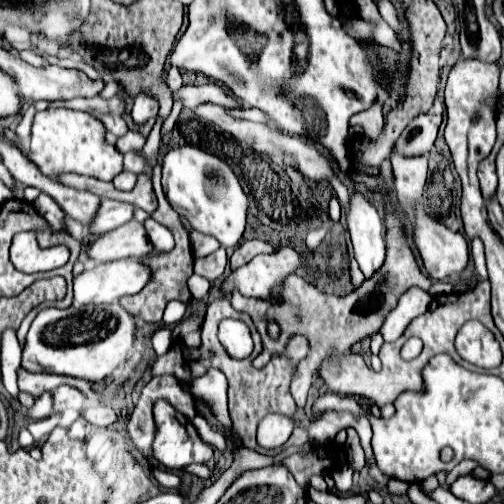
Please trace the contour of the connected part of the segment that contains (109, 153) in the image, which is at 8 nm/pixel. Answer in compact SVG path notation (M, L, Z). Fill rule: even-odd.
M46 109L36 113L32 123L32 145L28 159L44 173L78 173L112 181L124 169L124 155L106 141L106 127L102 121L84 111L72 109Z

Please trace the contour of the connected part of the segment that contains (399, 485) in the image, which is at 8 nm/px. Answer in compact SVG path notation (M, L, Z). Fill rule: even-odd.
M390 479L388 485L386 485L386 489L388 489L390 495L406 495L408 487L410 485L406 481L400 481L400 479Z

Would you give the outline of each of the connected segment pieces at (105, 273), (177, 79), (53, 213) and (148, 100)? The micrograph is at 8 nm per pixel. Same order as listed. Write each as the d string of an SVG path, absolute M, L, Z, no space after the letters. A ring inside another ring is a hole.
M118 259L100 263L94 269L82 271L78 277L74 277L74 305L102 305L102 303L114 303L120 301L124 295L136 295L144 289L144 285L150 281L152 269L144 263L144 259Z
M171 67L165 76L166 84L172 91L177 91L183 85L182 76L177 67Z
M41 193L33 202L33 205L36 211L40 213L40 217L46 219L46 223L50 225L50 229L54 233L66 231L66 223L64 223L66 215L64 215L64 211L60 209L59 205L50 196Z
M138 93L134 99L134 107L132 107L132 117L136 123L144 123L148 121L152 115L158 115L158 101L156 97L148 95L148 93Z

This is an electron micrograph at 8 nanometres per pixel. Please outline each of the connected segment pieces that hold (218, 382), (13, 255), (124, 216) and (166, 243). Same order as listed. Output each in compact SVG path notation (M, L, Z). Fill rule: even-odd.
M208 369L202 377L196 377L192 383L188 383L190 393L204 399L212 407L212 413L220 419L220 423L226 429L232 429L226 403L226 387L226 377L220 369Z
M24 231L14 235L10 247L10 261L22 273L34 273L34 249L36 249L36 231Z
M104 199L100 205L100 213L96 215L94 225L90 225L90 233L96 233L96 235L108 233L108 231L128 223L132 217L134 217L134 205L132 203Z
M148 219L144 223L144 227L148 229L148 237L152 241L152 245L156 245L156 253L168 253L170 249L174 249L174 235L168 227L164 227L162 223L154 221L154 219Z

